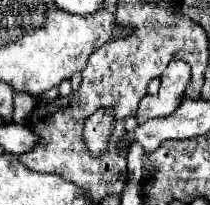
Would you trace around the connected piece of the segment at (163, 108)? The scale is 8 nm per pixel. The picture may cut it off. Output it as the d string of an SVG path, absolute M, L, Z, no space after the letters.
M172 61L168 63L166 71L160 77L162 85L156 95L146 95L140 101L138 109L138 125L144 125L148 119L154 119L158 115L170 115L182 101L184 89L190 81L190 67L184 61Z

